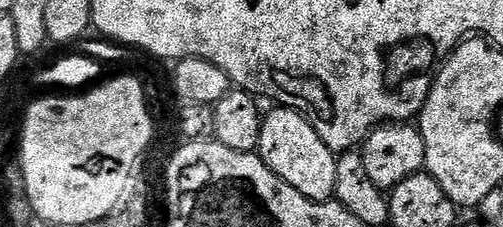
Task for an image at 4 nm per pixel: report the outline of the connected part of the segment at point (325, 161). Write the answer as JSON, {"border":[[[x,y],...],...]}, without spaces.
{"border":[[[272,107],[263,114],[260,123],[260,147],[258,155],[294,191],[302,191],[306,199],[311,201],[330,201],[336,196],[334,178],[338,172],[336,166],[337,154],[333,153],[326,143],[314,131],[314,127],[295,109]]]}

